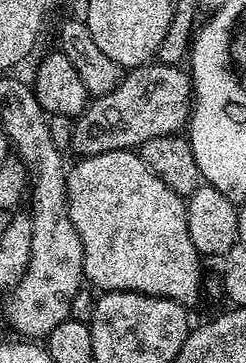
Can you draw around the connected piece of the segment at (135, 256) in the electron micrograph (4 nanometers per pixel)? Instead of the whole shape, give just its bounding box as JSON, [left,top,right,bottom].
[67,149,205,304]

